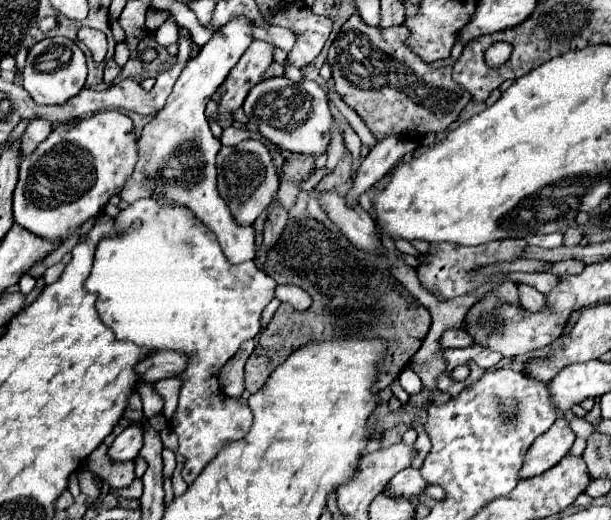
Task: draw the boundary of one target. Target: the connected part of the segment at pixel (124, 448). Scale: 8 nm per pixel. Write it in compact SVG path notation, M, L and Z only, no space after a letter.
M132 422L122 434L116 436L108 454L112 460L118 460L118 462L134 460L142 448L142 444L144 444L144 424Z

